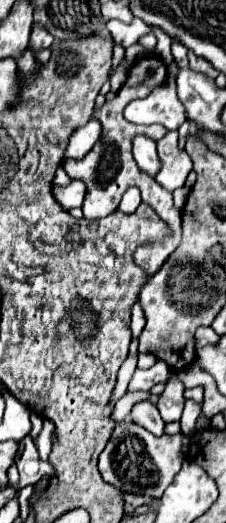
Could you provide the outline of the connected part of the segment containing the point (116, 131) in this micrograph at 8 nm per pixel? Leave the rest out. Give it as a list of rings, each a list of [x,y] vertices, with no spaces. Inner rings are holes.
[[[149,56],[149,58],[143,58],[139,60],[131,72],[129,72],[129,78],[127,82],[123,84],[123,88],[117,92],[117,96],[113,100],[107,100],[103,104],[103,108],[95,108],[93,112],[93,118],[99,118],[101,122],[101,138],[97,140],[97,144],[93,146],[93,150],[81,158],[81,160],[66,160],[63,163],[63,168],[67,172],[67,176],[71,180],[81,180],[87,188],[85,192],[85,200],[83,200],[83,214],[85,218],[89,220],[95,220],[95,218],[105,218],[109,216],[111,212],[117,210],[117,204],[123,196],[123,190],[127,190],[129,186],[137,186],[141,190],[141,196],[143,196],[143,202],[147,202],[151,208],[157,210],[159,218],[171,228],[171,237],[165,236],[157,242],[149,242],[141,244],[135,254],[133,254],[133,260],[135,264],[145,272],[145,274],[153,274],[157,268],[161,267],[161,264],[167,260],[167,256],[178,247],[181,242],[181,212],[175,208],[173,204],[173,196],[169,190],[163,190],[163,186],[159,186],[155,182],[153,176],[145,174],[143,170],[139,170],[137,162],[133,160],[133,154],[131,154],[131,138],[135,134],[143,134],[143,136],[149,136],[149,138],[163,138],[167,134],[165,126],[161,124],[151,124],[151,126],[139,126],[139,124],[131,124],[123,118],[123,110],[125,106],[131,102],[131,100],[137,100],[137,98],[147,98],[151,94],[151,90],[155,86],[161,86],[167,78],[167,68],[163,66],[163,62],[155,56]]]

